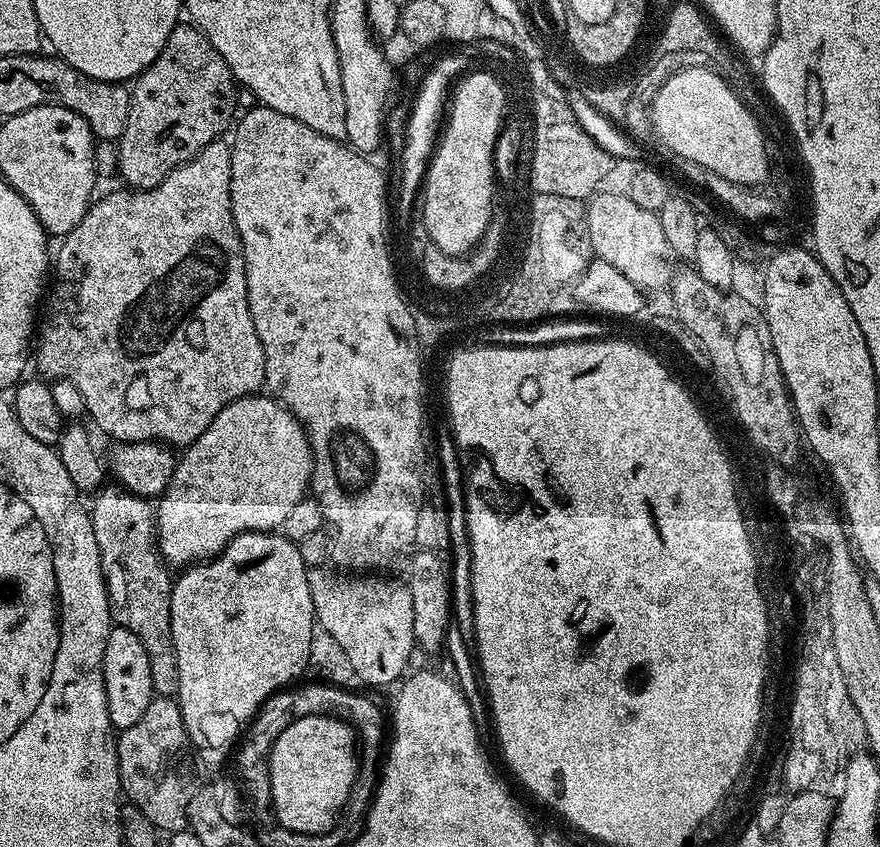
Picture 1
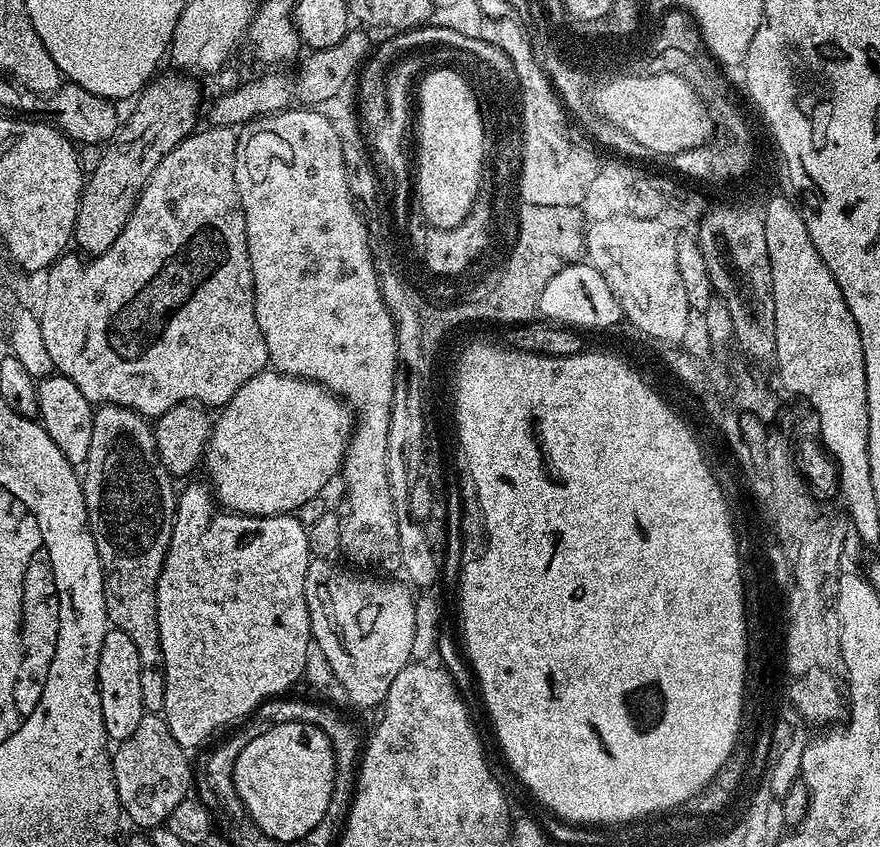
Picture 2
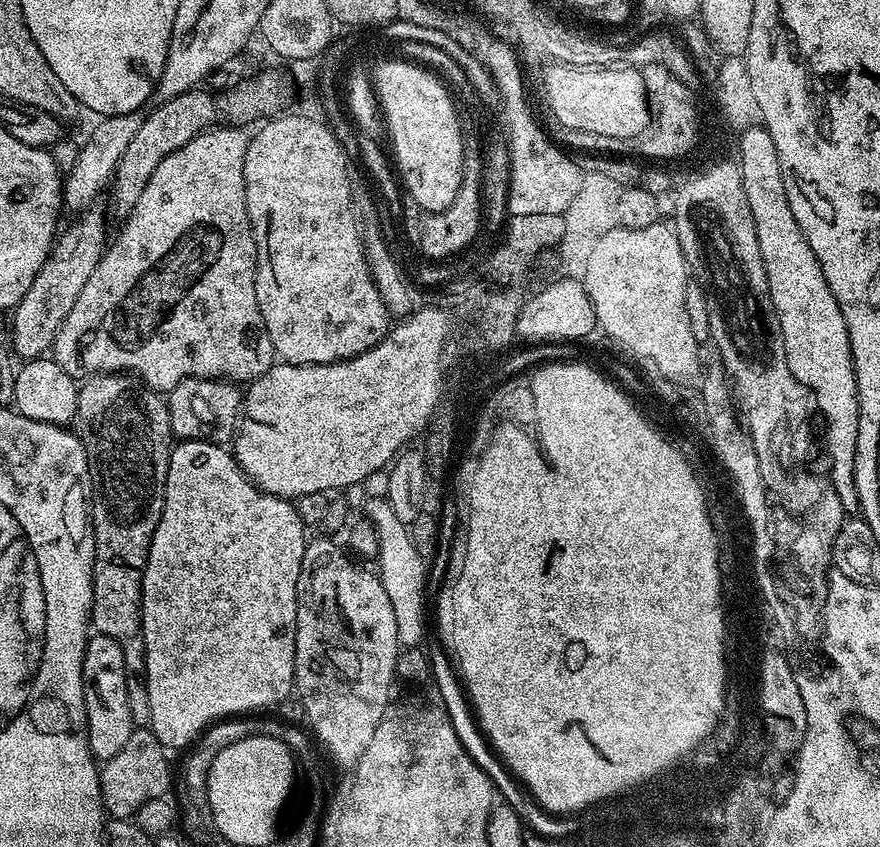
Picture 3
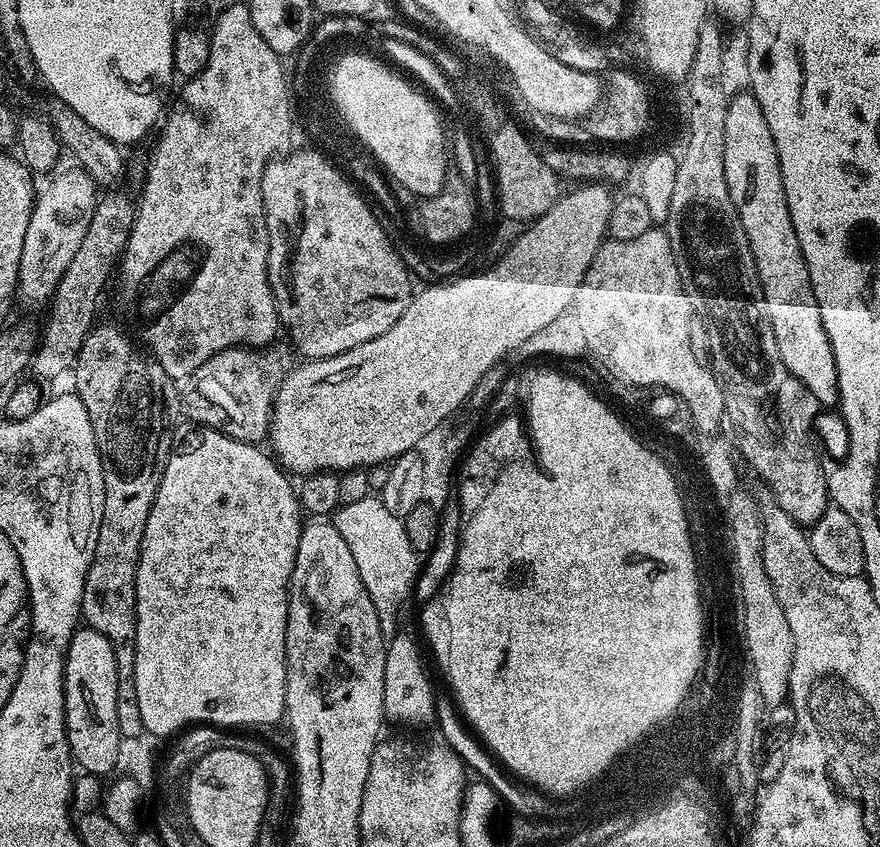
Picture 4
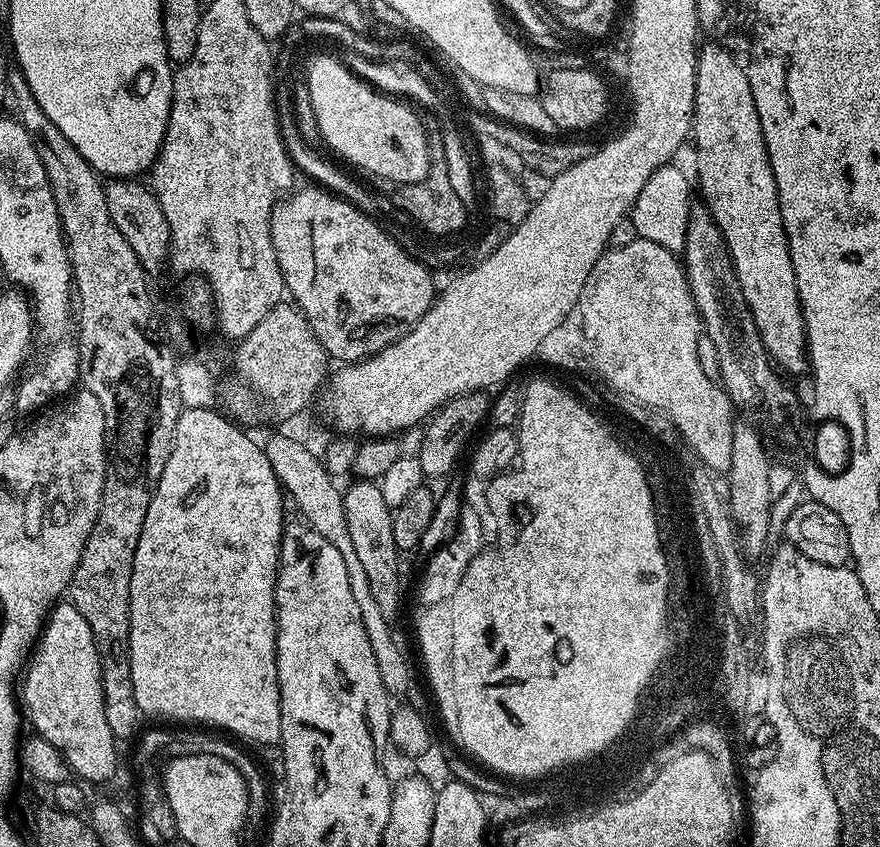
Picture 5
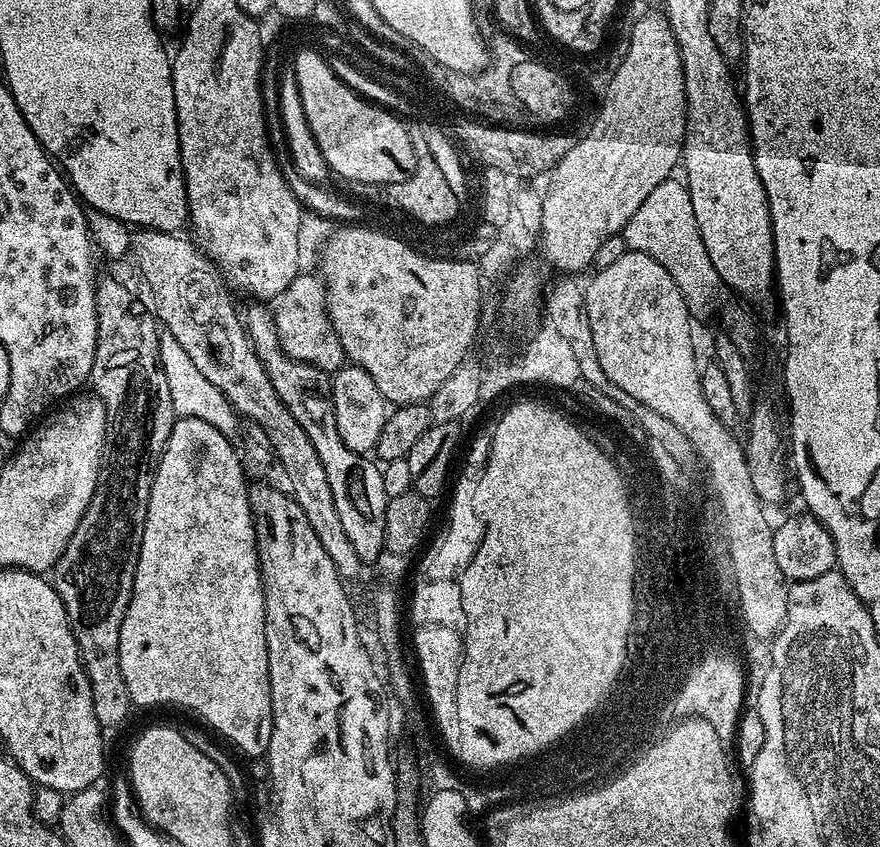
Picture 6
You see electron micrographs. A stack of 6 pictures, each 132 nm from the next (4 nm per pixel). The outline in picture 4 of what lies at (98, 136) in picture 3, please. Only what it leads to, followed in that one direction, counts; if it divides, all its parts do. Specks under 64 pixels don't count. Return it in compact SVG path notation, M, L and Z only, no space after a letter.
M71 166L63 172L57 171L51 177L52 180L45 188L39 189L36 203L32 205L30 214L30 226L26 226L26 238L22 242L22 262L18 270L18 282L16 283L16 294L19 303L29 304L36 308L39 304L47 305L56 293L56 284L66 274L70 266L70 261L74 259L74 254L78 254L78 246L82 246L82 238L86 238L86 230L90 226L90 218L94 214L98 203L98 186L86 174L83 168Z

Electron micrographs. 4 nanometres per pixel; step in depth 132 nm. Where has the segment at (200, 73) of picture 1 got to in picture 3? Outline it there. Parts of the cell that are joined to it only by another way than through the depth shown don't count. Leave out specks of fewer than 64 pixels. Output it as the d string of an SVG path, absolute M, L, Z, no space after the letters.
M100 206L84 209L73 220L76 221L69 226L68 232L59 233L58 239L53 243L52 253L46 258L42 270L38 270L38 278L34 278L30 290L26 290L26 298L22 298L22 302L11 309L10 348L25 361L43 357L51 349L62 322L66 322L66 314L70 314L74 302L78 302L78 294L82 294L82 286L86 286L90 274L94 274L94 266L98 266L104 257L110 232L108 236L108 224L104 221L104 212Z

